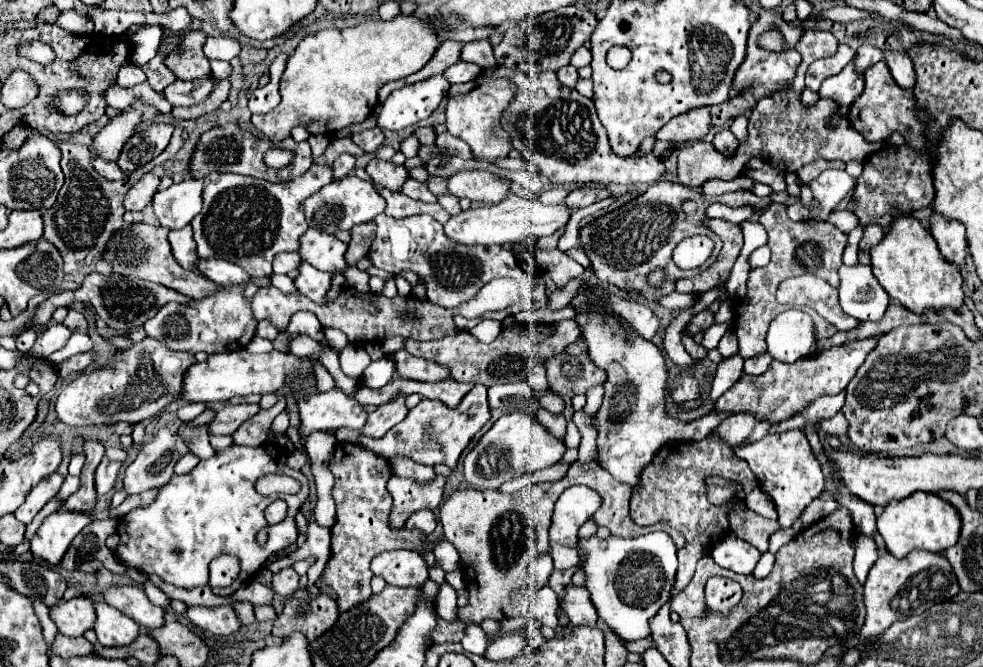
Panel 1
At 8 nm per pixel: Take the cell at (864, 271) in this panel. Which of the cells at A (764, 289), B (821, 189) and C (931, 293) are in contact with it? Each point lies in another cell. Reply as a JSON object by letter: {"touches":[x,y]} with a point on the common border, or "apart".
{"A":{"touches":[838,275]},"B":"apart","C":{"touches":[880,284]}}

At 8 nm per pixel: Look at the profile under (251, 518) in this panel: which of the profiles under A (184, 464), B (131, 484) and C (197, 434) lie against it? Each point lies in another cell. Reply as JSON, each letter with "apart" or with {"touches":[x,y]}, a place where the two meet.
{"A":{"touches":[189,471]},"B":{"touches":[167,482]},"C":{"touches":[209,457]}}

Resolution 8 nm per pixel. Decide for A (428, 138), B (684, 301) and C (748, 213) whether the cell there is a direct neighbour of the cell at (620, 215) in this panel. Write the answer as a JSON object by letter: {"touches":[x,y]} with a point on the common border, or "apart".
{"A":"apart","B":{"touches":[665,296]},"C":{"touches":[730,206]}}

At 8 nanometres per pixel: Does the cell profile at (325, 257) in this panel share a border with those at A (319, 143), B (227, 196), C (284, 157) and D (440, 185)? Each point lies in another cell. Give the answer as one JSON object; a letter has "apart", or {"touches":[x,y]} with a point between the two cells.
{"A":"apart","B":{"touches":[300,238]},"C":"apart","D":"apart"}

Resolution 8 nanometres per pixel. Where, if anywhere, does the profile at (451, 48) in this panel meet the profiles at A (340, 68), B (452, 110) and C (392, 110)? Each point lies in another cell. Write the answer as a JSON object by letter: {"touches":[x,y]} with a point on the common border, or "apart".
{"A":{"touches":[409,74]},"B":"apart","C":{"touches":[411,84]}}

